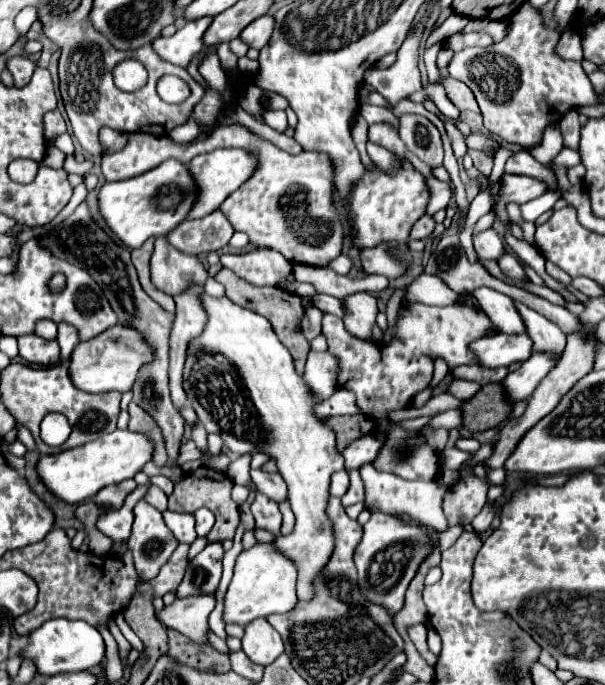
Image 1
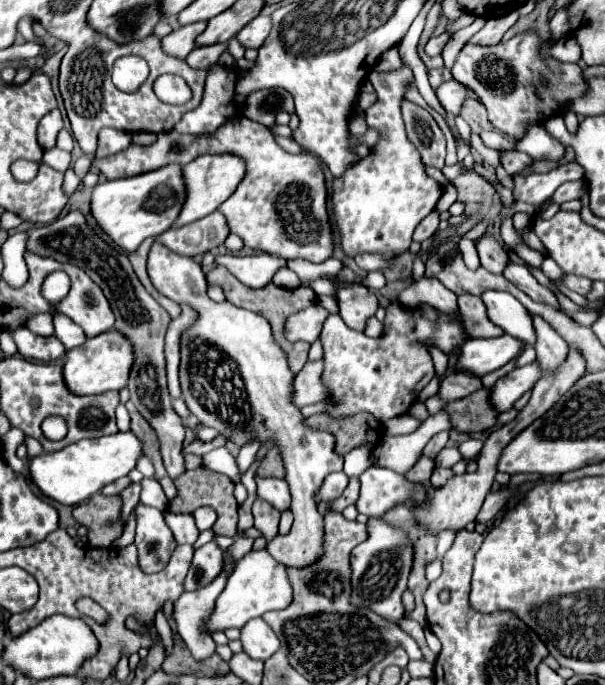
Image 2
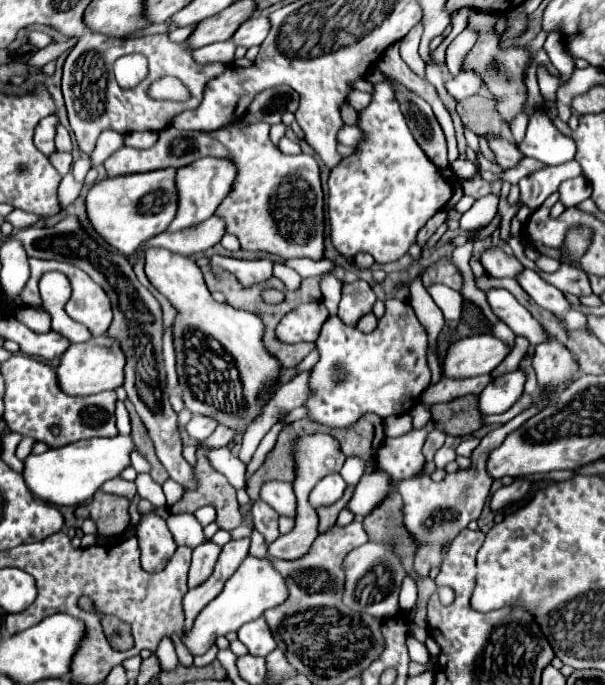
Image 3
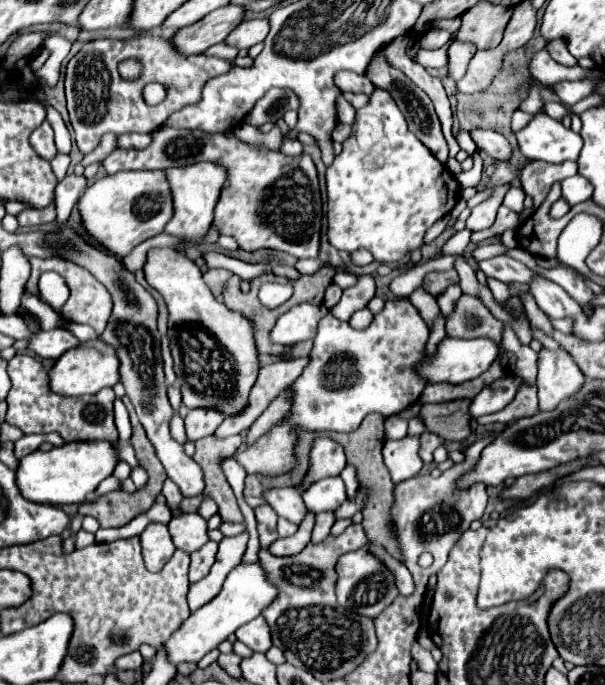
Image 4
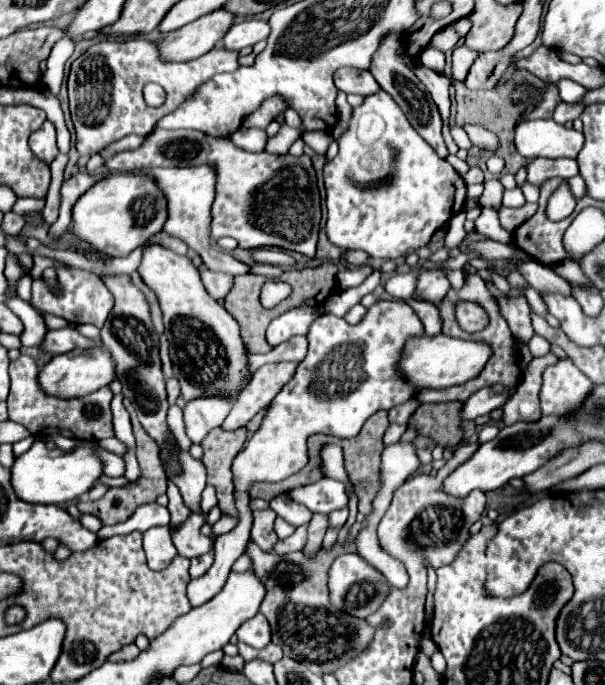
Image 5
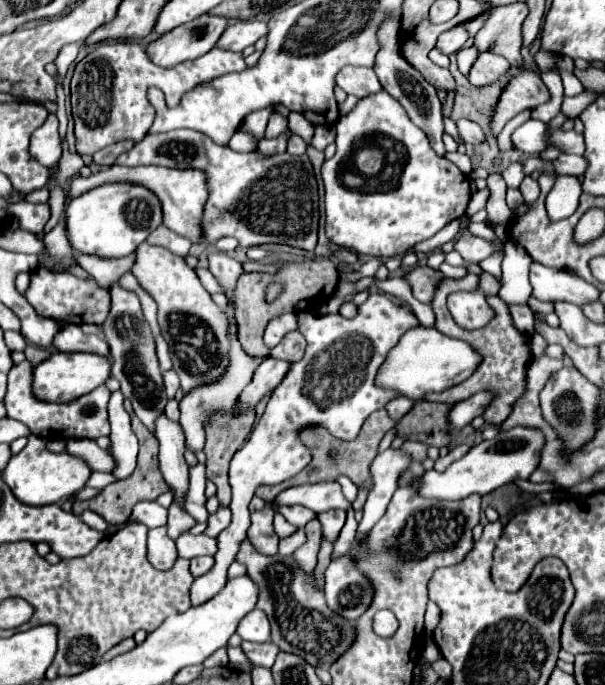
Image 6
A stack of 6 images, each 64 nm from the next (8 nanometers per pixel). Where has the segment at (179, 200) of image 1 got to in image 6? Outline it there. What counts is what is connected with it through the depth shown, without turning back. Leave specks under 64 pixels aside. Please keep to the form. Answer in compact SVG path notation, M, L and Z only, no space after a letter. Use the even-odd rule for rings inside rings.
M106 184L72 198L64 210L64 222L66 236L76 252L100 258L124 258L162 224L162 212L160 202L146 188L134 184Z

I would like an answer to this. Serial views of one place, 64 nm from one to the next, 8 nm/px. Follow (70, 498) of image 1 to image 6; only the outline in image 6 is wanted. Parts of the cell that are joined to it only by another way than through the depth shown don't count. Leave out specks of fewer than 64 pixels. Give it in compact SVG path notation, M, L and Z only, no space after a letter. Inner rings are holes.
M30 436L26 448L12 456L8 466L2 470L2 480L8 484L8 488L14 492L14 496L22 502L22 504L30 504L30 506L44 506L44 504L54 504L60 502L64 496L72 496L76 490L80 490L88 476L90 476L90 468L84 460L62 452L62 454L54 454L50 450L46 450L44 440L38 436Z

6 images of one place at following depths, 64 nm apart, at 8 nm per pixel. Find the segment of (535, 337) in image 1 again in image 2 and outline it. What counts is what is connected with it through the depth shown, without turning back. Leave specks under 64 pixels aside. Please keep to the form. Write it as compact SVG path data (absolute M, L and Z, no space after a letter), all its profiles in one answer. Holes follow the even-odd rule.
M540 316L534 318L534 328L536 328L536 362L542 372L554 372L564 364L564 358L568 358L568 344L558 336L558 332L544 322Z

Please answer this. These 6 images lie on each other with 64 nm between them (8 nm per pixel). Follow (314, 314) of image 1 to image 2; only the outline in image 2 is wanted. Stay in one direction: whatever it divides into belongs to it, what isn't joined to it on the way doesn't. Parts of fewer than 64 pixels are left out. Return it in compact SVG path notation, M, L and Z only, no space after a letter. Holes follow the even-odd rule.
M312 304L300 312L294 312L286 318L284 322L284 336L288 342L298 342L298 340L304 340L304 342L316 342L318 336L320 336L320 330L322 330L322 324L324 320L328 318L328 310L318 306L318 304Z

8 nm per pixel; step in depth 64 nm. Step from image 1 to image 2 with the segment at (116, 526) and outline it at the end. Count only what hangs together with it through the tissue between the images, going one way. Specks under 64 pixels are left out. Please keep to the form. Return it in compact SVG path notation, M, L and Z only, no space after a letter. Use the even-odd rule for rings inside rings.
M130 484L128 488L124 488L122 492L120 492L120 498L122 498L122 502L124 502L124 510L122 510L122 519L124 525L132 512L132 508L138 504L138 500L140 500L140 484Z

